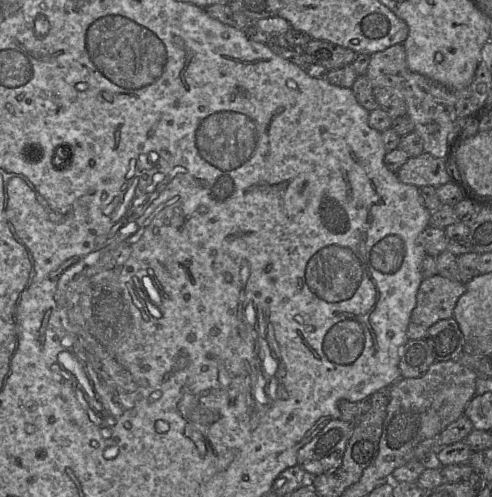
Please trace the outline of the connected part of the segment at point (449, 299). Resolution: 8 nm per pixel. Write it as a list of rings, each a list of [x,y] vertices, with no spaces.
[[[439,274],[424,278],[417,292],[416,306],[411,313],[408,339],[424,339],[433,324],[452,318],[456,303],[465,290],[465,285],[460,281]]]

